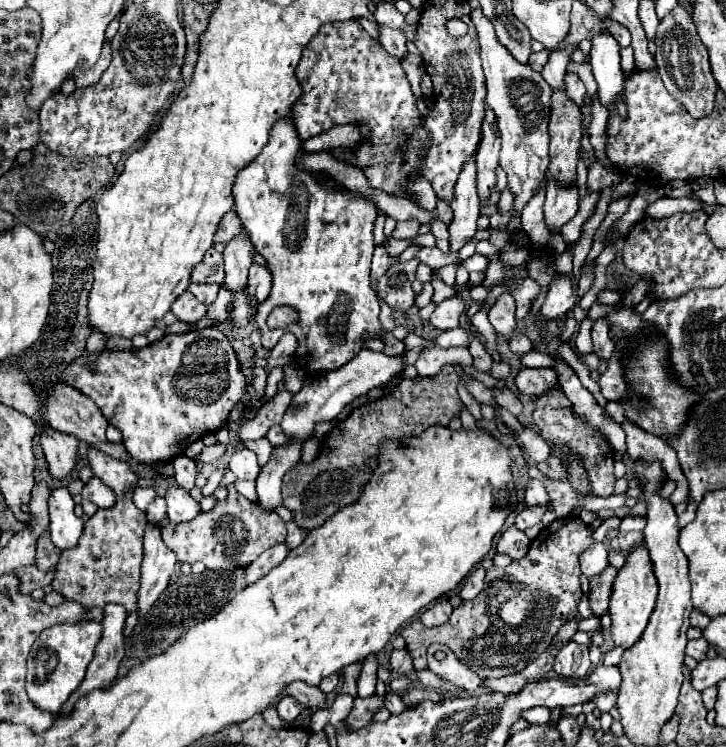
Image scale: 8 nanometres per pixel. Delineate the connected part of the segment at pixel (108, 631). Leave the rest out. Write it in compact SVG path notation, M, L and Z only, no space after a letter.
M107 605L103 619L103 639L95 649L95 659L91 661L85 681L79 685L79 689L63 703L59 715L67 717L75 703L85 697L93 689L105 689L111 687L111 683L117 679L117 669L121 659L125 657L125 641L123 641L123 623L127 617L127 611L123 605Z

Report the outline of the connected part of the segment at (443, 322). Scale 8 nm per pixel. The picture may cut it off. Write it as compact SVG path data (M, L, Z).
M455 295L435 307L435 311L429 317L429 323L439 331L455 329L459 327L459 317L463 311L465 311L465 301L461 299L461 295Z

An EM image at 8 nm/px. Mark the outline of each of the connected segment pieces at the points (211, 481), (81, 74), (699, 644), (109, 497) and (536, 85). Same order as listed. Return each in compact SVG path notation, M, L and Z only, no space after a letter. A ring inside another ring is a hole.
M227 467L218 468L212 472L212 474L207 479L206 486L202 489L203 496L210 496L214 493L227 469Z
M105 41L103 51L101 51L101 57L99 57L99 61L97 61L93 67L85 69L85 67L83 67L83 63L79 63L79 67L77 67L77 71L75 71L75 81L77 81L77 87L95 85L95 83L99 81L99 77L103 75L103 71L109 67L111 59L113 59L113 53L111 53L111 43L109 43L109 41Z
M701 637L701 639L697 639L697 641L689 641L685 653L691 655L695 661L703 661L703 659L707 657L707 649L709 649L709 643Z
M91 477L91 481L81 491L83 499L93 501L99 509L109 509L115 505L115 493L105 483L101 483L99 477Z
M481 9L471 11L471 21L475 23L479 45L481 45L481 59L483 59L483 71L487 79L487 103L497 115L497 125L501 133L501 157L499 165L507 171L509 177L509 189L515 195L515 217L511 219L507 231L515 233L521 231L521 209L527 205L527 201L533 197L533 189L541 183L541 179L547 173L549 165L549 99L553 89L547 85L543 75L539 71L533 71L531 67L523 67L521 63L515 63L507 51L503 51L503 45L499 43L493 23L483 15Z

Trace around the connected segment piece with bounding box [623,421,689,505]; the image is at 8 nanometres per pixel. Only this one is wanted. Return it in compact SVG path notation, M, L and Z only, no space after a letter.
M625 421L623 431L627 433L627 455L637 461L653 462L658 460L661 463L667 477L676 481L677 487L673 495L669 497L673 505L687 501L687 481L677 461L675 449L669 443L663 443L663 439L639 429L631 421Z

